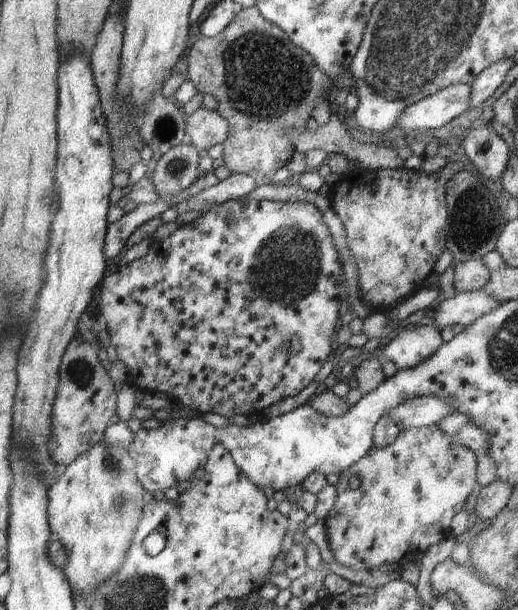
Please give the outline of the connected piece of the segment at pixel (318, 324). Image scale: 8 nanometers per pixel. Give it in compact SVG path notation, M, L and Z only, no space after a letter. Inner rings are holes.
M239 199L217 205L195 222L180 226L163 241L155 240L147 255L131 263L122 263L117 272L104 278L99 305L102 318L107 323L105 339L117 349L119 358L131 370L129 380L143 392L163 392L179 400L201 415L207 412L233 418L253 414L281 402L283 398L297 396L311 384L327 358L334 358L333 350L339 317L347 308L346 283L342 276L340 255L335 248L332 234L323 220L323 213L308 202L275 202L256 199Z

